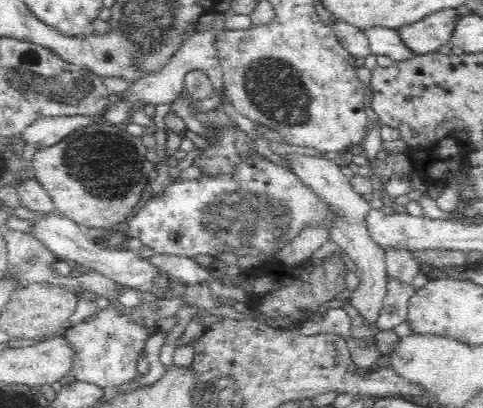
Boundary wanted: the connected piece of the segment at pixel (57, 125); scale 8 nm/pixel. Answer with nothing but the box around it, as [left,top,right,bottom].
[21,117,93,149]

